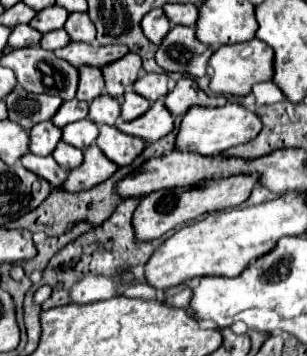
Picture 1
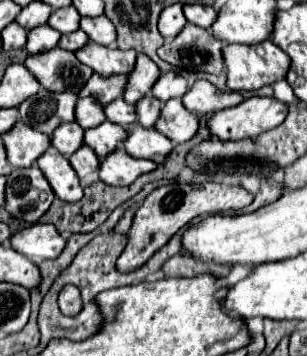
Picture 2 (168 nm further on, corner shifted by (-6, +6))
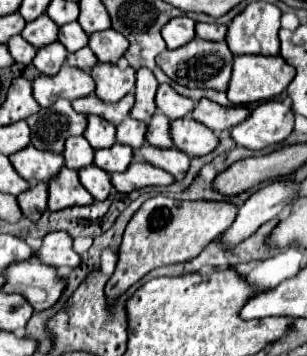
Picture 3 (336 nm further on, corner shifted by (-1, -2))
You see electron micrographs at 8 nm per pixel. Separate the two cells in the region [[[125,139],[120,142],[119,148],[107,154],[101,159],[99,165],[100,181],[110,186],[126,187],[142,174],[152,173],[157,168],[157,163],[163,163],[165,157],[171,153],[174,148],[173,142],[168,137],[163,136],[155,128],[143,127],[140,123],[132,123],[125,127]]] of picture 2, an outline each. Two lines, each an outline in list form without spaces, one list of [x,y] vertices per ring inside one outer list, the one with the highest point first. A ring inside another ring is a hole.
[[[140,123],[127,125],[125,131],[125,139],[120,142],[119,147],[124,148],[133,158],[163,163],[175,146],[168,137],[163,136],[155,128],[146,128]]]
[[[116,148],[101,159],[99,165],[100,181],[110,186],[126,187],[142,174],[152,173],[157,163],[148,159],[133,158],[124,148]]]

